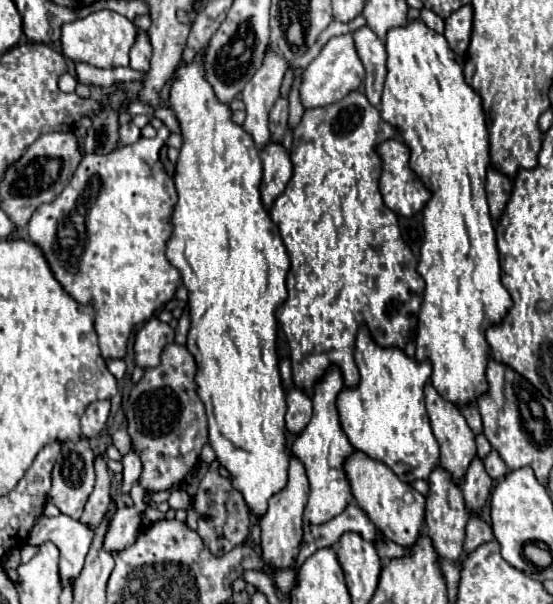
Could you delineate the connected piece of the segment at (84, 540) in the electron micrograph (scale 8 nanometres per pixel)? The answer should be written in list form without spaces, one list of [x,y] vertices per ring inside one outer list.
[[[59,514],[57,518],[41,516],[29,534],[29,544],[39,546],[49,540],[59,548],[61,582],[67,584],[75,580],[79,570],[83,568],[93,536],[95,536],[93,526],[83,524],[71,516],[65,516],[65,514]]]

